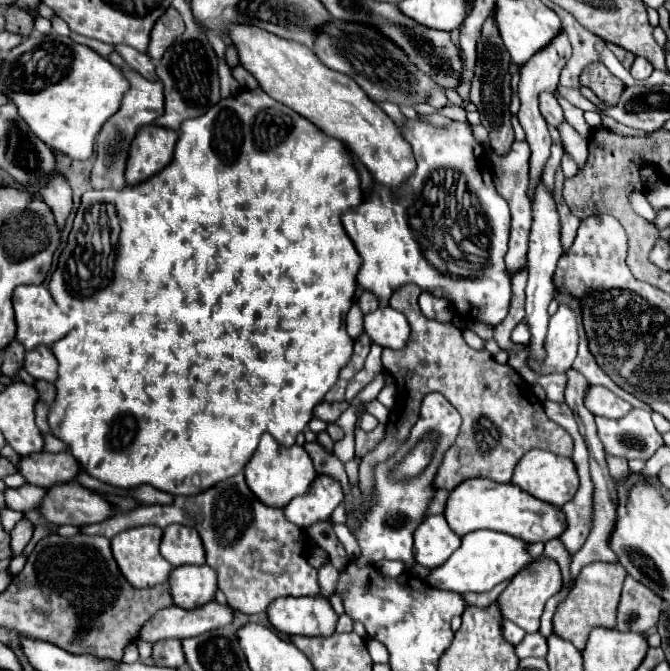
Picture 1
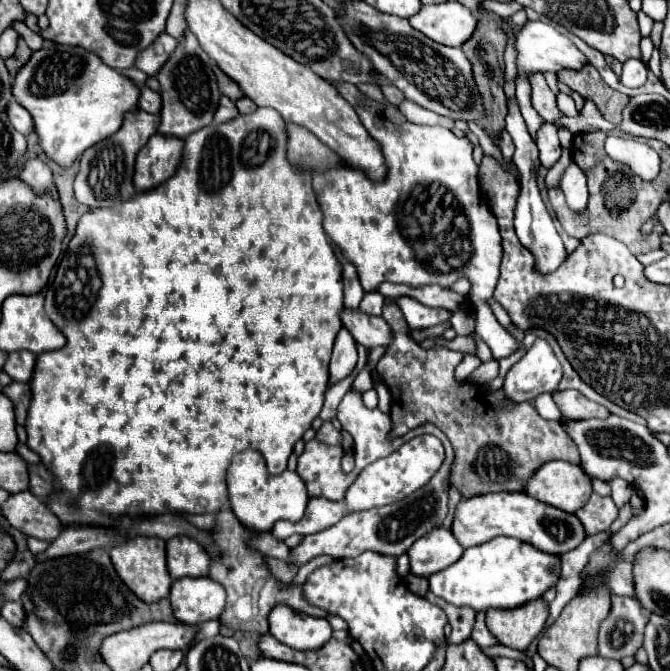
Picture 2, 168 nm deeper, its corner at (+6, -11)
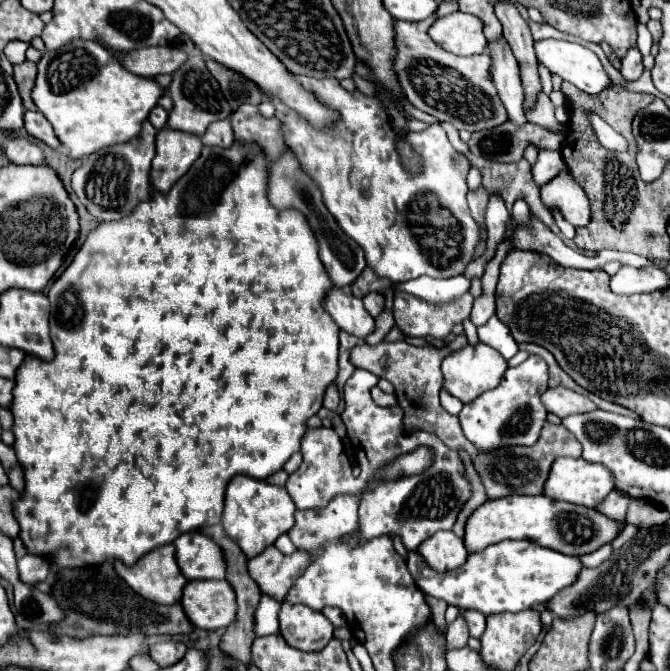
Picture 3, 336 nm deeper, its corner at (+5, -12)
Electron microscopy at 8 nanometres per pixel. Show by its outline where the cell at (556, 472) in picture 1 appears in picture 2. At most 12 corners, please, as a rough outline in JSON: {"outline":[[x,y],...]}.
{"outline":[[548,461],[524,493],[574,513],[592,485],[578,465]]}

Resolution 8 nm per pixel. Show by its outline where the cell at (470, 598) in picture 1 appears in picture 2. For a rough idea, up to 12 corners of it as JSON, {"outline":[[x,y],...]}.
{"outline":[[428,591],[425,598],[442,607],[452,625],[450,643],[470,637],[476,611],[452,607]]}

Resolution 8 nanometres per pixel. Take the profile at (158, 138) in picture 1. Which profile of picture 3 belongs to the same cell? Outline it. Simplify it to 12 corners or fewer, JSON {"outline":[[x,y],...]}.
{"outline":[[163,128],[151,186],[169,188],[201,154],[201,138]]}

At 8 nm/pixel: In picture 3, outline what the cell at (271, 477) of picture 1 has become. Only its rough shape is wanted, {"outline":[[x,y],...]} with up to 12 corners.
{"outline":[[237,474],[223,528],[247,558],[295,524],[285,488]]}

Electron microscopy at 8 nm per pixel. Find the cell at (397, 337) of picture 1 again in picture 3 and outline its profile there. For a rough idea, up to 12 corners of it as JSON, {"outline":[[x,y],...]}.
{"outline":[[333,286],[323,308],[341,330],[365,338],[375,328],[363,302]]}

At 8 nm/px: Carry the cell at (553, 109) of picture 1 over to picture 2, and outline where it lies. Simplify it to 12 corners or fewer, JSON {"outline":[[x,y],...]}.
{"outline":[[542,123],[536,133],[542,167],[560,157],[558,127]]}

